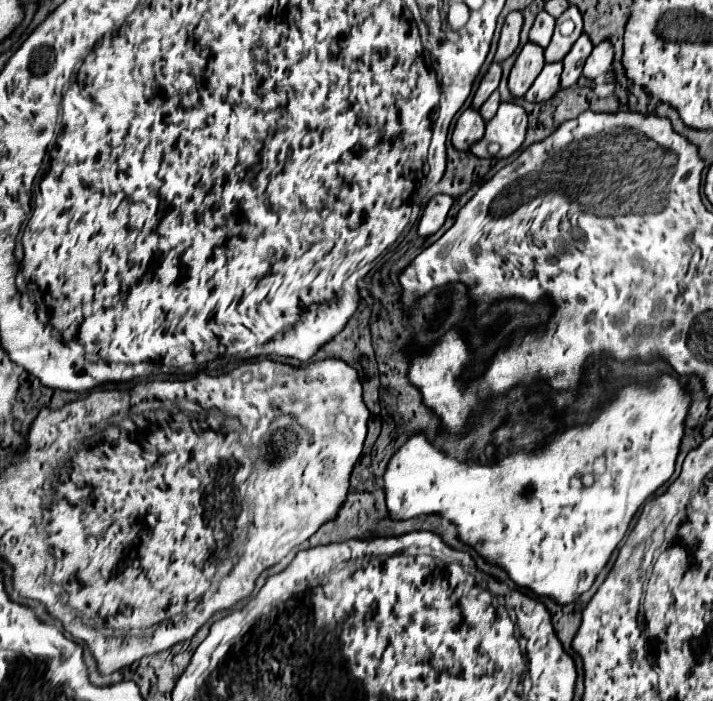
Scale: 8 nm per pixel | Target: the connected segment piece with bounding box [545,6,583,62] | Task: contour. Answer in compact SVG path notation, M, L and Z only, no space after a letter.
M569 6L555 24L555 32L551 44L545 48L545 62L561 62L565 54L571 50L575 40L583 32L583 20L577 6Z

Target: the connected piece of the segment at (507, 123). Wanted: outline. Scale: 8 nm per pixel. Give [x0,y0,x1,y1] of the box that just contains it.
[471,102,527,158]

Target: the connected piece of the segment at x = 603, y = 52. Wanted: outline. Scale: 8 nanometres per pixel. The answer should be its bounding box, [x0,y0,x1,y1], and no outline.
[583,40,613,80]

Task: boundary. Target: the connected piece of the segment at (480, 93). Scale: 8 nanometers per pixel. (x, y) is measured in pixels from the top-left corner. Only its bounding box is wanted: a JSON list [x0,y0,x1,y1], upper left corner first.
[473,62,501,110]

